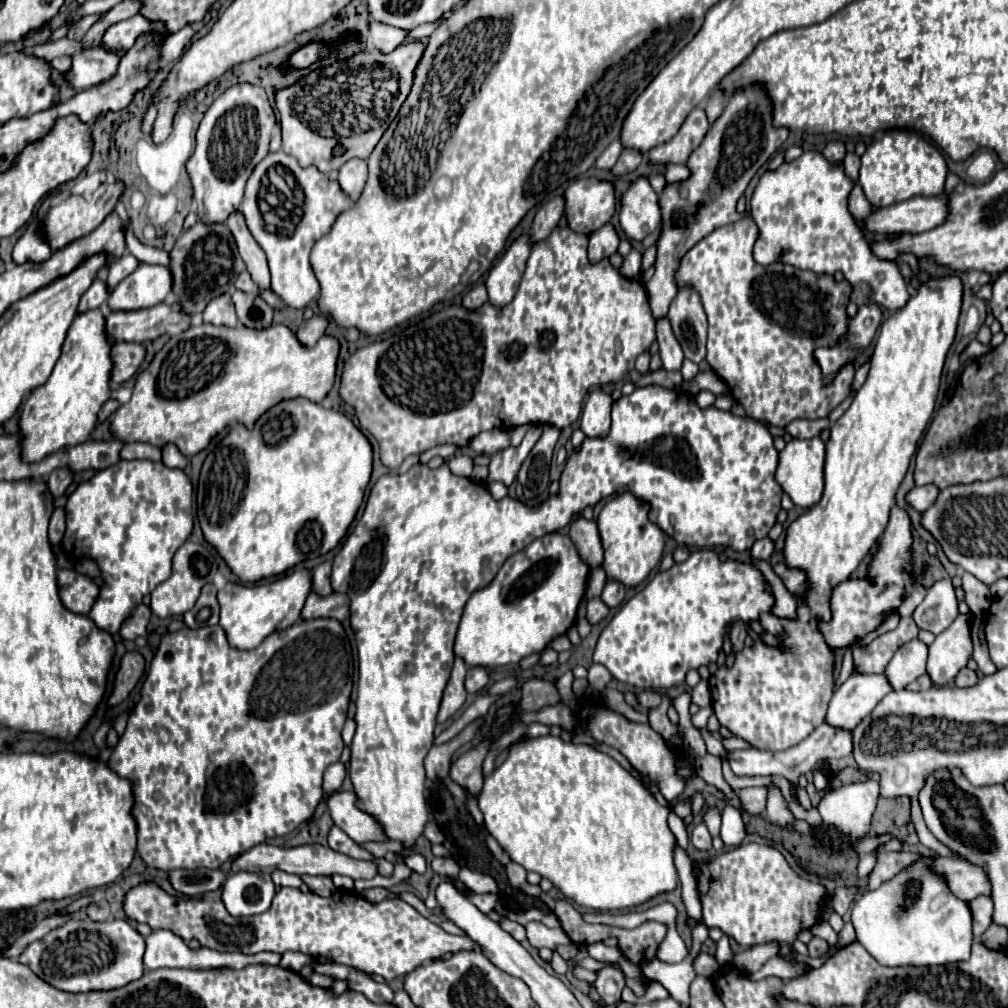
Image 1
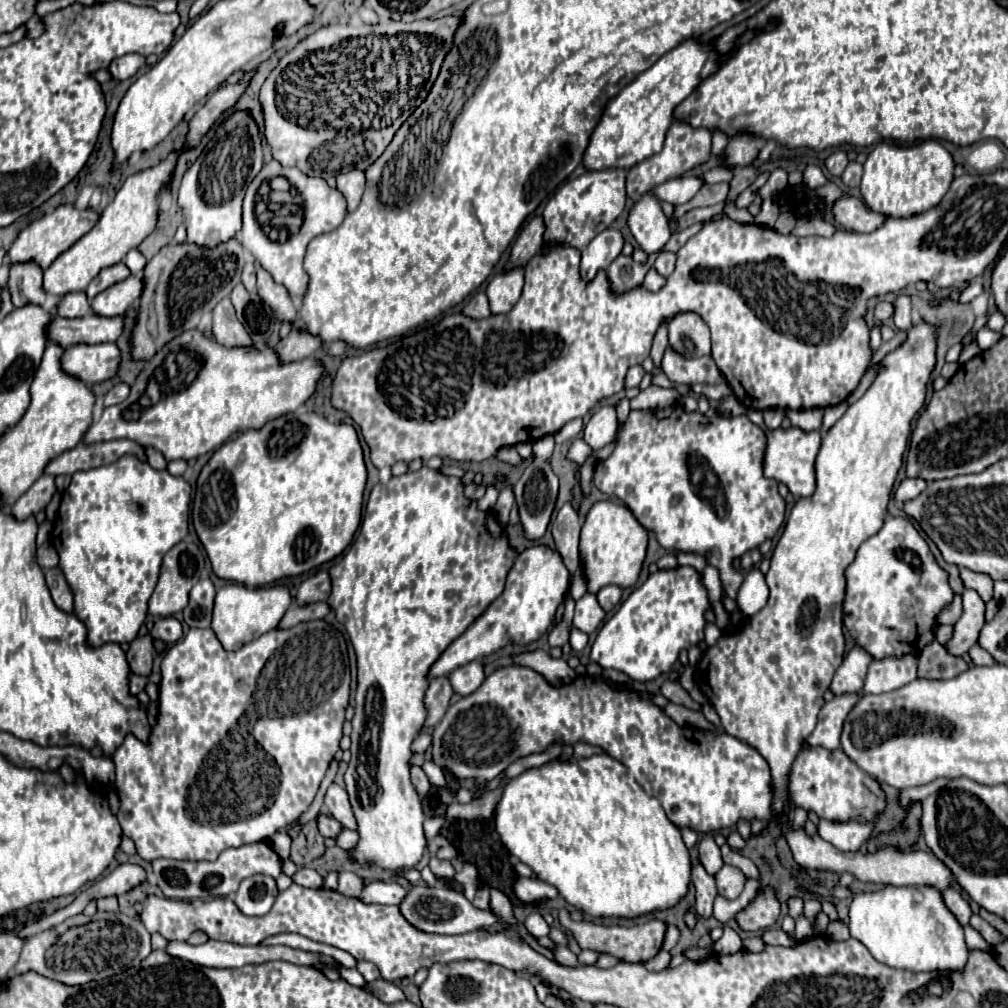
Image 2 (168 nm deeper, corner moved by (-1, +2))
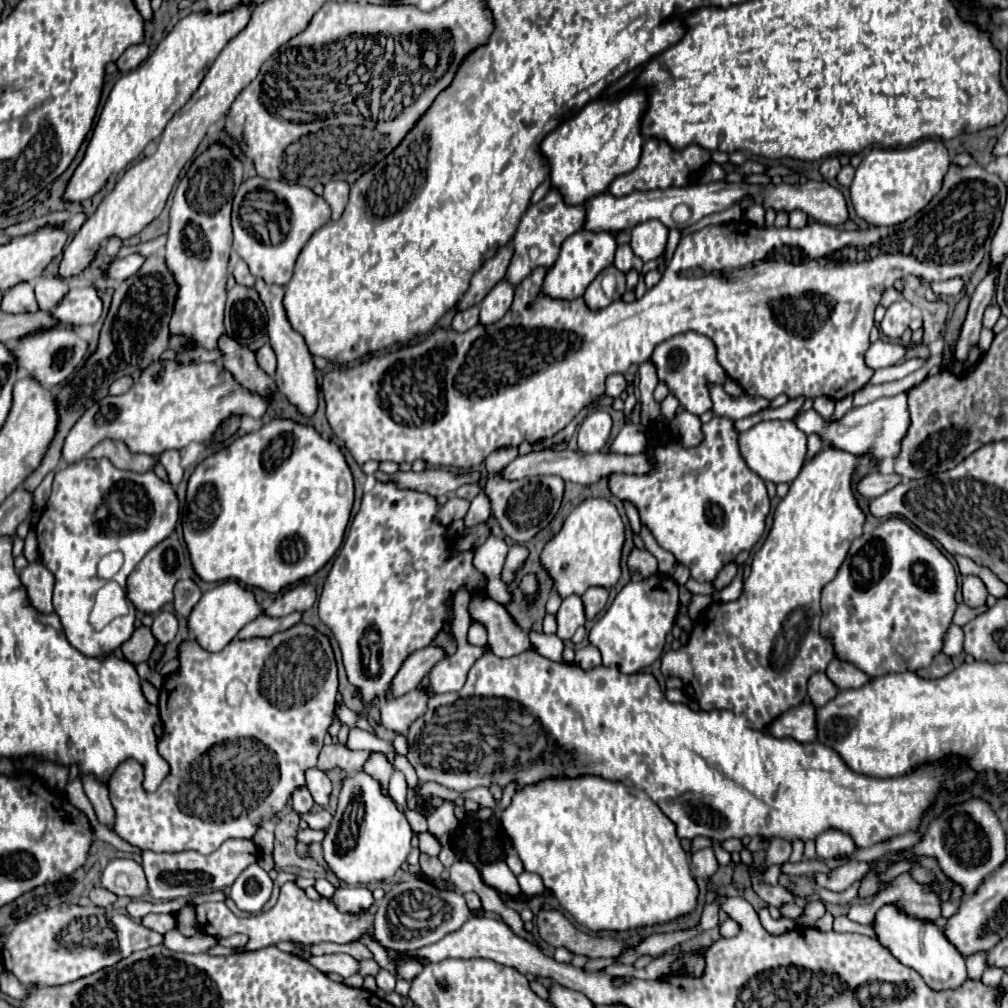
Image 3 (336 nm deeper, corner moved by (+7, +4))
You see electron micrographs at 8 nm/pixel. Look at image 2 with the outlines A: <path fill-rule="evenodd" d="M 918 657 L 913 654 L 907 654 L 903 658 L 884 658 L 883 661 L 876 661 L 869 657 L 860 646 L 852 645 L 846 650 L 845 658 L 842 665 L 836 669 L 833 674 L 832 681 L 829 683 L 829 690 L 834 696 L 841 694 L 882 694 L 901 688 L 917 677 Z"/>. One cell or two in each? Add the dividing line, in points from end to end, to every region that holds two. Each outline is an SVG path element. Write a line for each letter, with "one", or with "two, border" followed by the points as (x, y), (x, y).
A: two, border (873, 659), (867, 664), (861, 692)

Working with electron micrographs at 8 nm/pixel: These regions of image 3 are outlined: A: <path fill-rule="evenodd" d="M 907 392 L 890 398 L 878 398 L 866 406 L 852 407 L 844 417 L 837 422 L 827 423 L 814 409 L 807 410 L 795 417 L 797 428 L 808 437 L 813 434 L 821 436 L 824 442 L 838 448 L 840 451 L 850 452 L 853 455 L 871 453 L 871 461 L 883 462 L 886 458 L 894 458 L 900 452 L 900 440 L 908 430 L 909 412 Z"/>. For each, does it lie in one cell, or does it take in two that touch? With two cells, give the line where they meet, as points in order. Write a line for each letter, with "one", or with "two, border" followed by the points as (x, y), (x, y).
A: one

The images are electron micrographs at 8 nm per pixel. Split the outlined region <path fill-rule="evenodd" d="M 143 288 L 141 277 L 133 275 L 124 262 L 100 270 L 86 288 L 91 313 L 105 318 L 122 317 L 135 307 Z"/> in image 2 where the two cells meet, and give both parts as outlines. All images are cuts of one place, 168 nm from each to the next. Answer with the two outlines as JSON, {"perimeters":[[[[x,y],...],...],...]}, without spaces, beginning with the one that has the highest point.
{"perimeters":[[[[123,261],[100,270],[100,273],[88,283],[85,290],[89,301],[92,301],[94,296],[100,291],[104,291],[113,284],[126,280],[131,275],[133,275],[133,272],[130,271],[130,268]]],[[[131,275],[96,294],[90,301],[91,313],[105,318],[122,317],[126,311],[137,305],[142,288],[141,277]]]]}

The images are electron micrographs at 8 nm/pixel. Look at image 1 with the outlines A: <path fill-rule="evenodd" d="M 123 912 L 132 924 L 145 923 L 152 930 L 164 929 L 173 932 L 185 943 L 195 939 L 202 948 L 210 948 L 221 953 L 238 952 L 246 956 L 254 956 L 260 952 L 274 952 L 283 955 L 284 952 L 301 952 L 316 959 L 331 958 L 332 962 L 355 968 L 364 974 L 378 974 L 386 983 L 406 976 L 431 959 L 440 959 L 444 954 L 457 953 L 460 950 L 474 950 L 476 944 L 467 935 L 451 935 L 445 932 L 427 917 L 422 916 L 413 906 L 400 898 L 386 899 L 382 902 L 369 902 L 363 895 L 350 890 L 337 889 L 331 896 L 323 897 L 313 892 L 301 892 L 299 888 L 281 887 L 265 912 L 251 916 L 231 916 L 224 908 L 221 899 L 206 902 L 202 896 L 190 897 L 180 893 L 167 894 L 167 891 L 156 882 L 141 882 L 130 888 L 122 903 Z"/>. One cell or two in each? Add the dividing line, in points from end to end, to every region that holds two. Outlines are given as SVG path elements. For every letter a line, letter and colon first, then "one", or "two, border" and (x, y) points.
A: one

